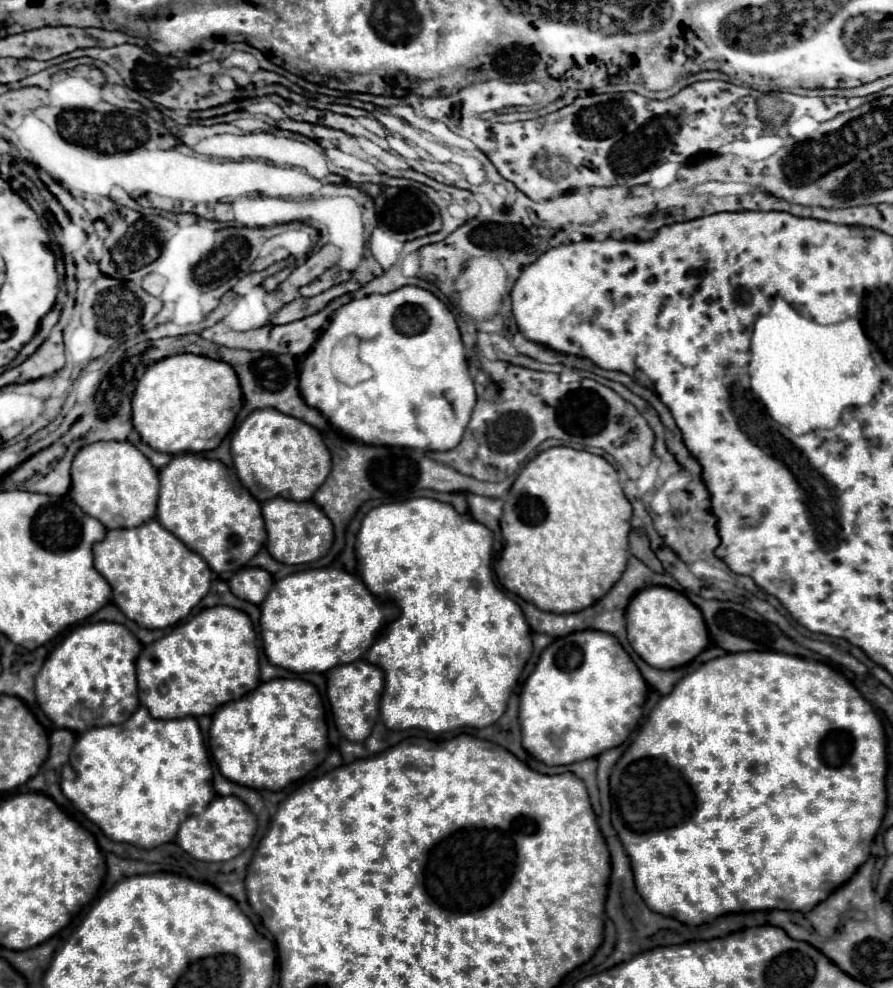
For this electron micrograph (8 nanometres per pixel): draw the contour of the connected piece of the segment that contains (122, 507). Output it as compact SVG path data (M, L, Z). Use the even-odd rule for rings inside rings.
M94 442L84 446L70 468L72 500L88 516L100 520L108 530L136 528L156 516L158 472L150 460L130 442Z

